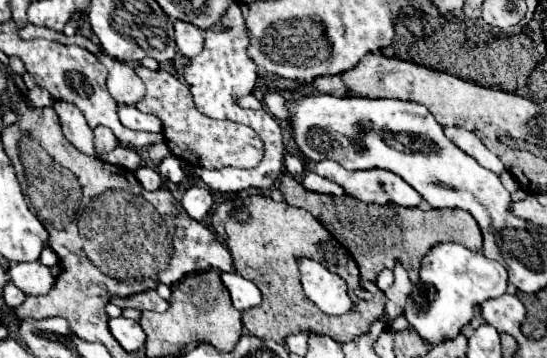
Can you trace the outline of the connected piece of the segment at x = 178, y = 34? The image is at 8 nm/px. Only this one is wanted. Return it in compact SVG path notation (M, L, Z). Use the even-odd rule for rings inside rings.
M175 21L175 43L185 59L193 59L203 51L203 31L191 23Z

